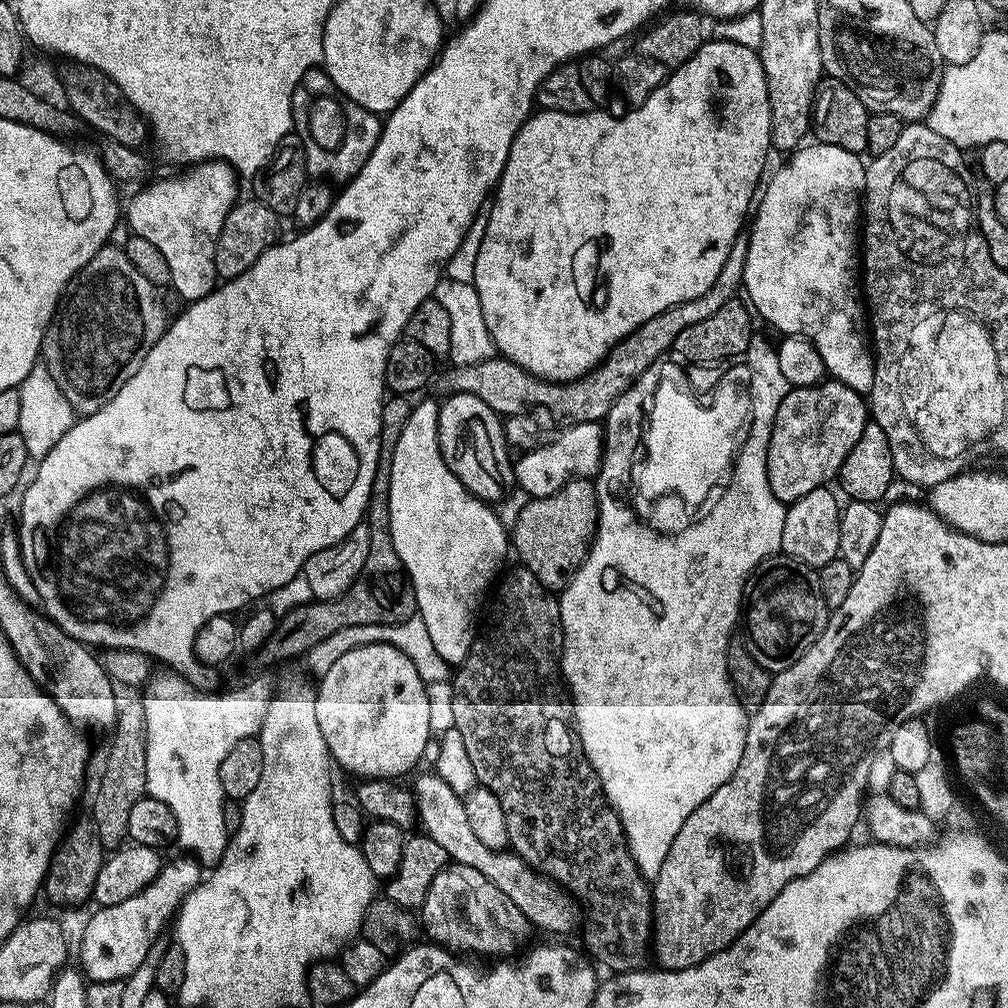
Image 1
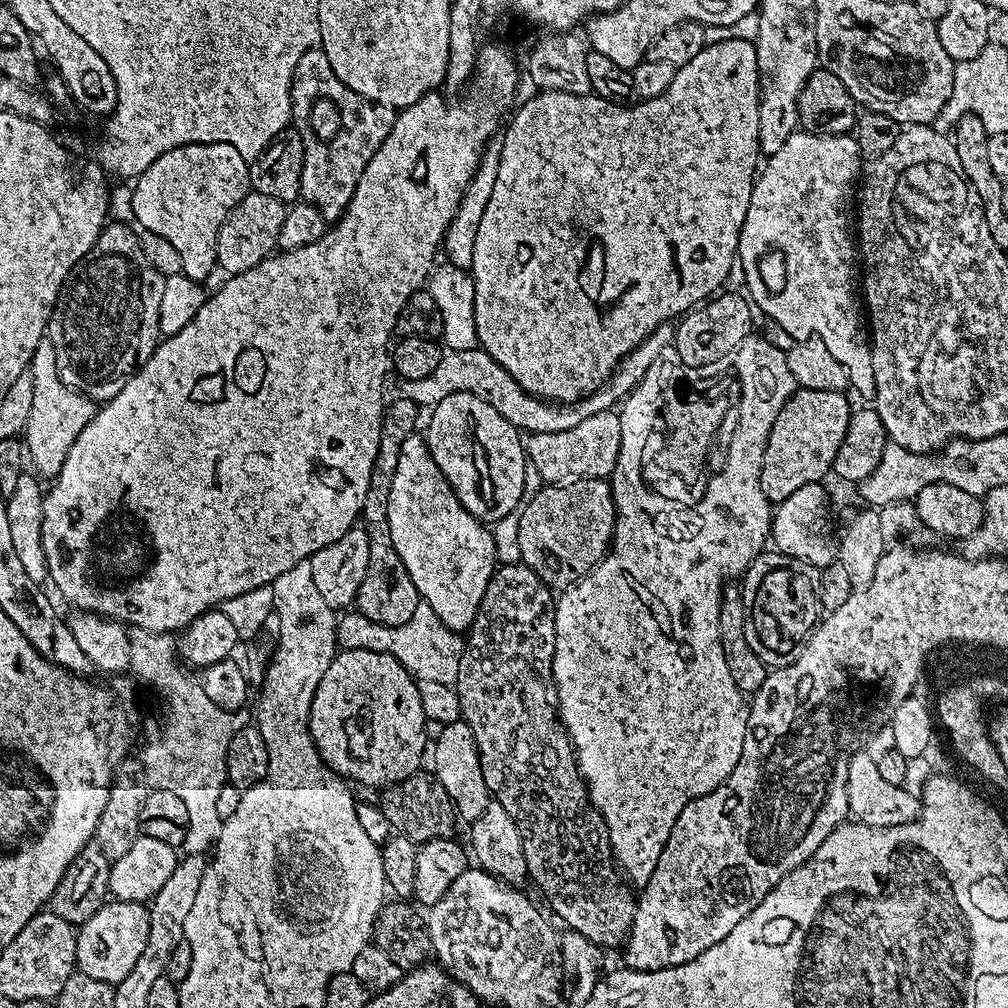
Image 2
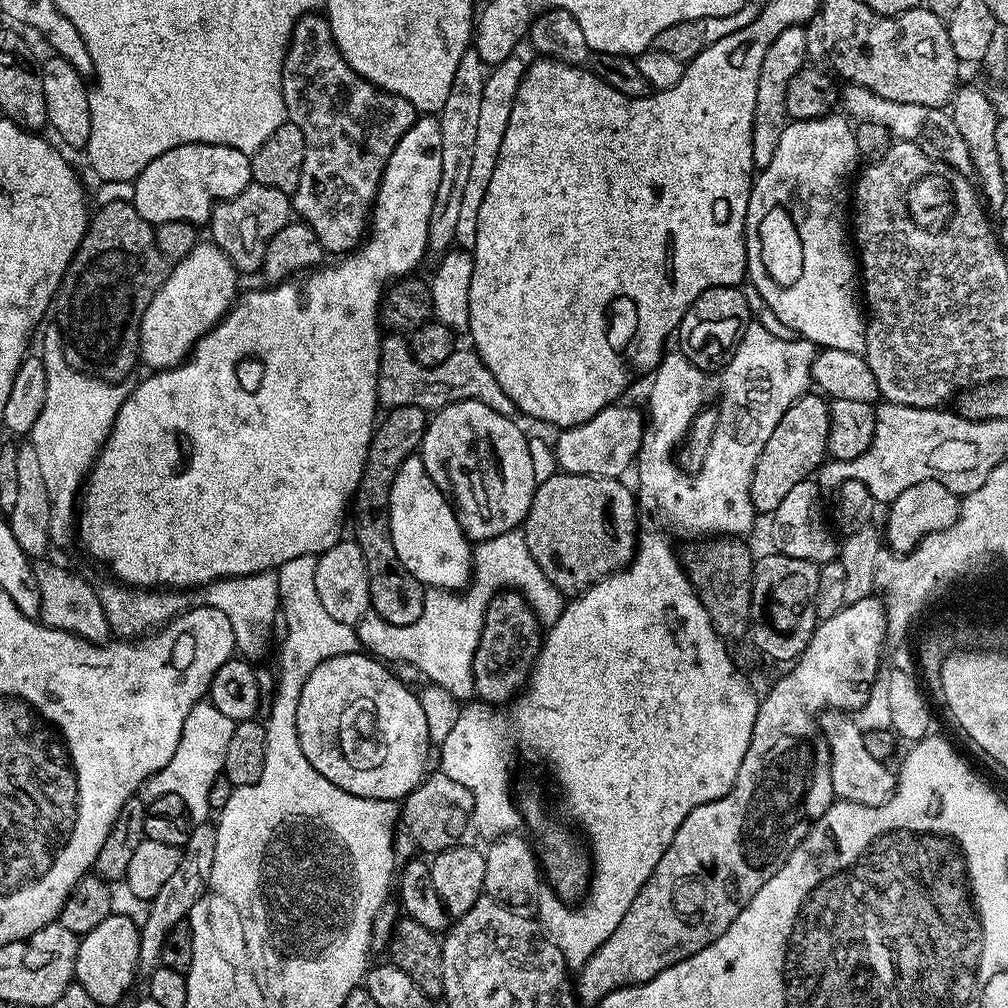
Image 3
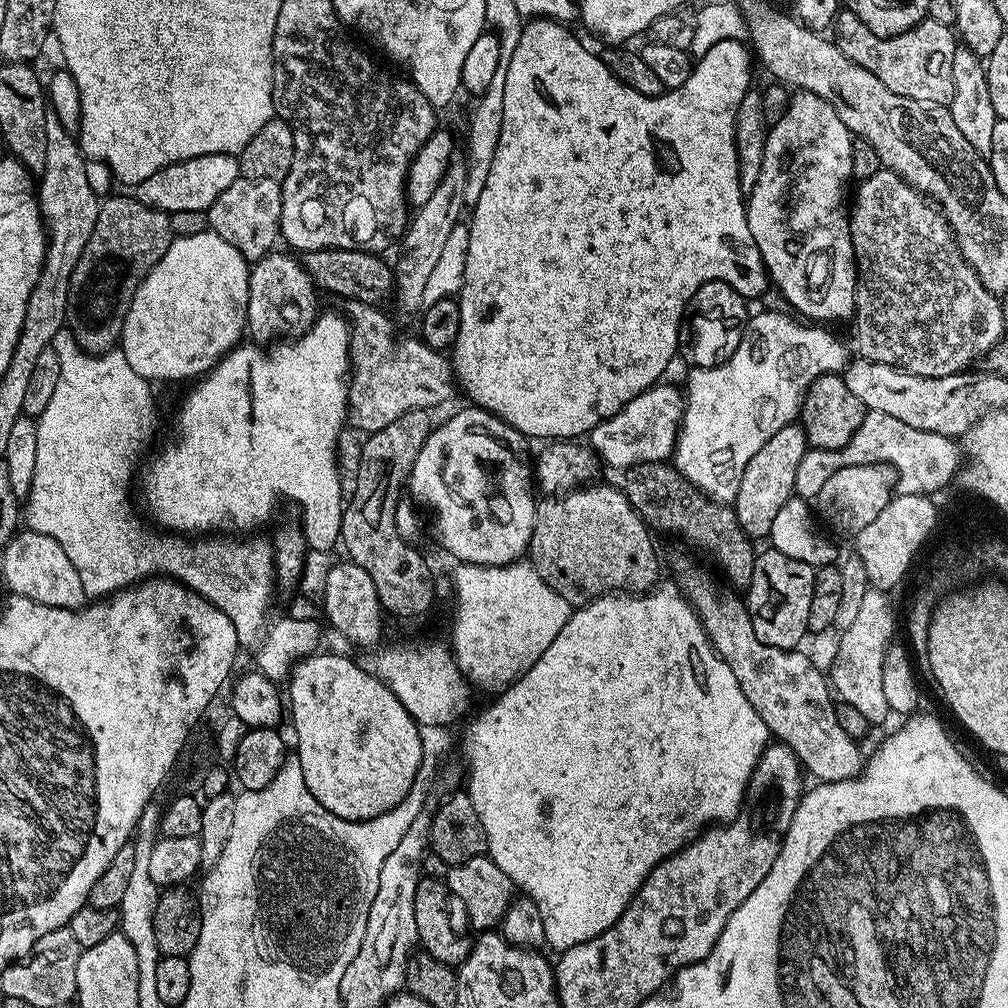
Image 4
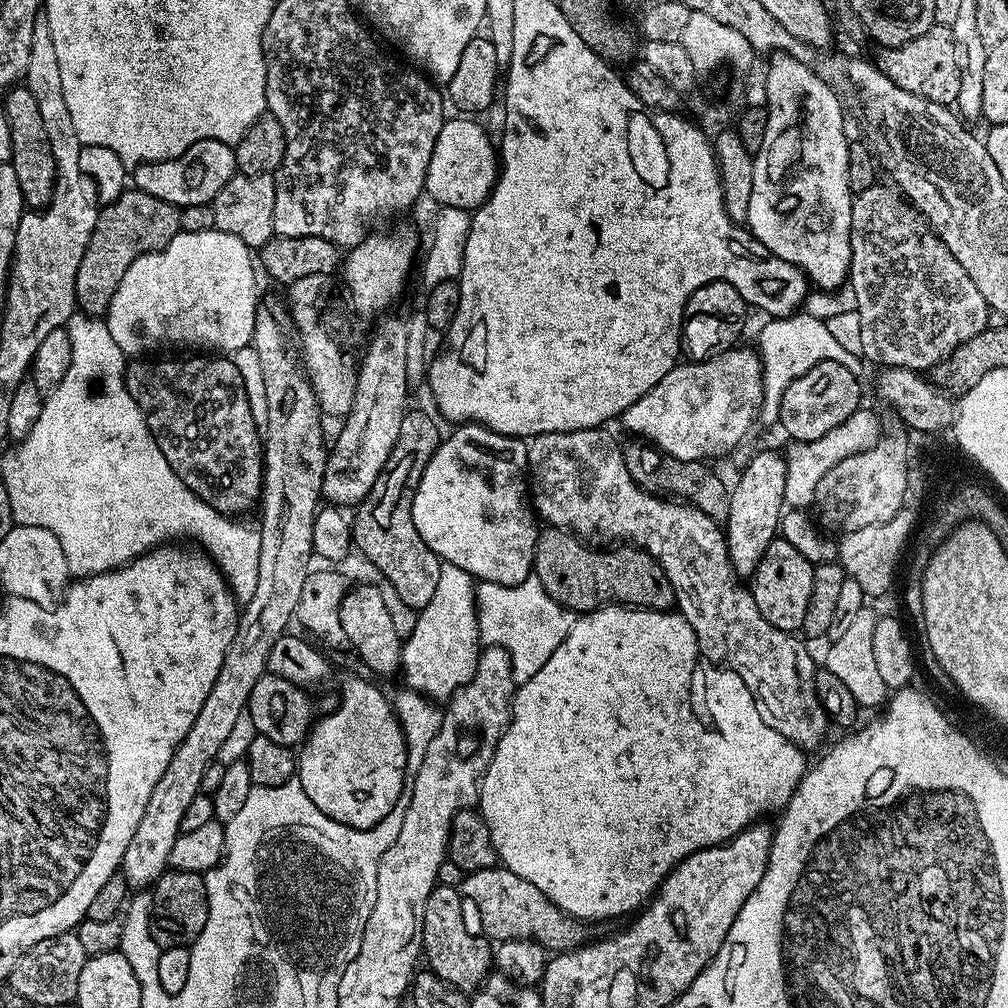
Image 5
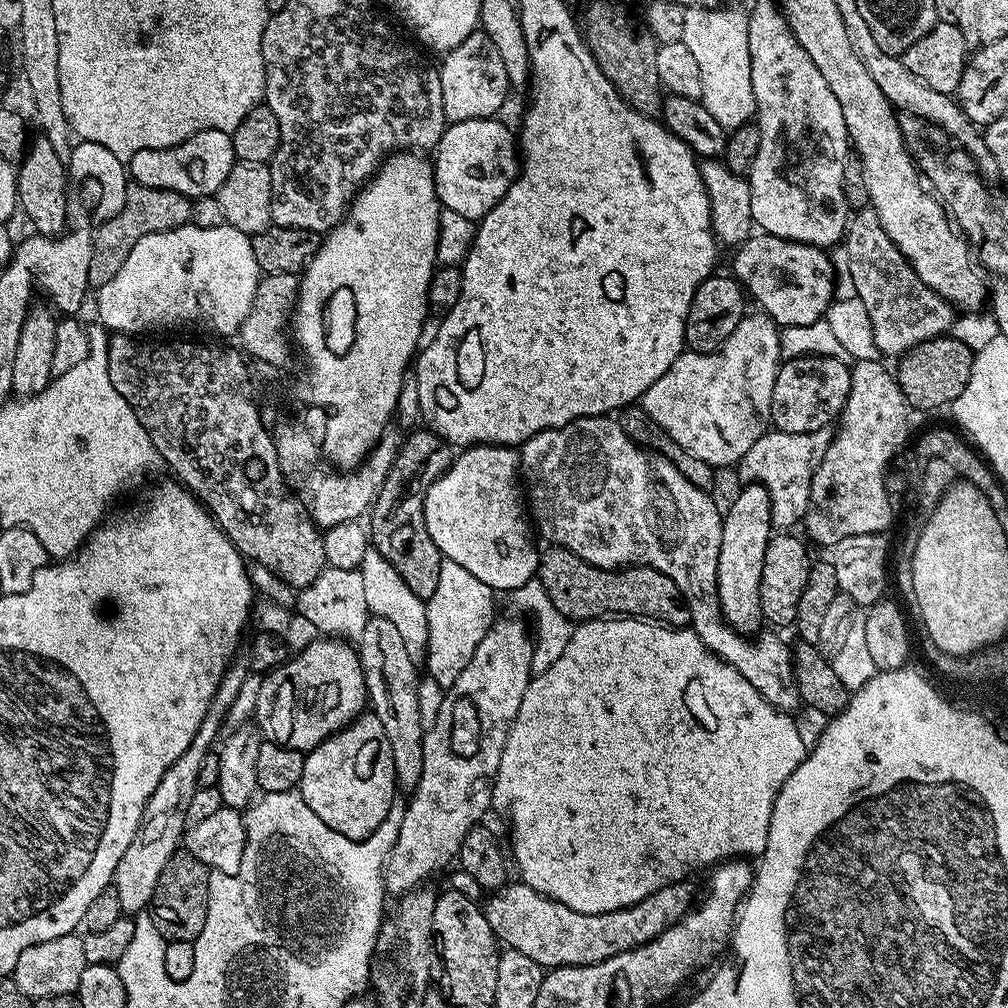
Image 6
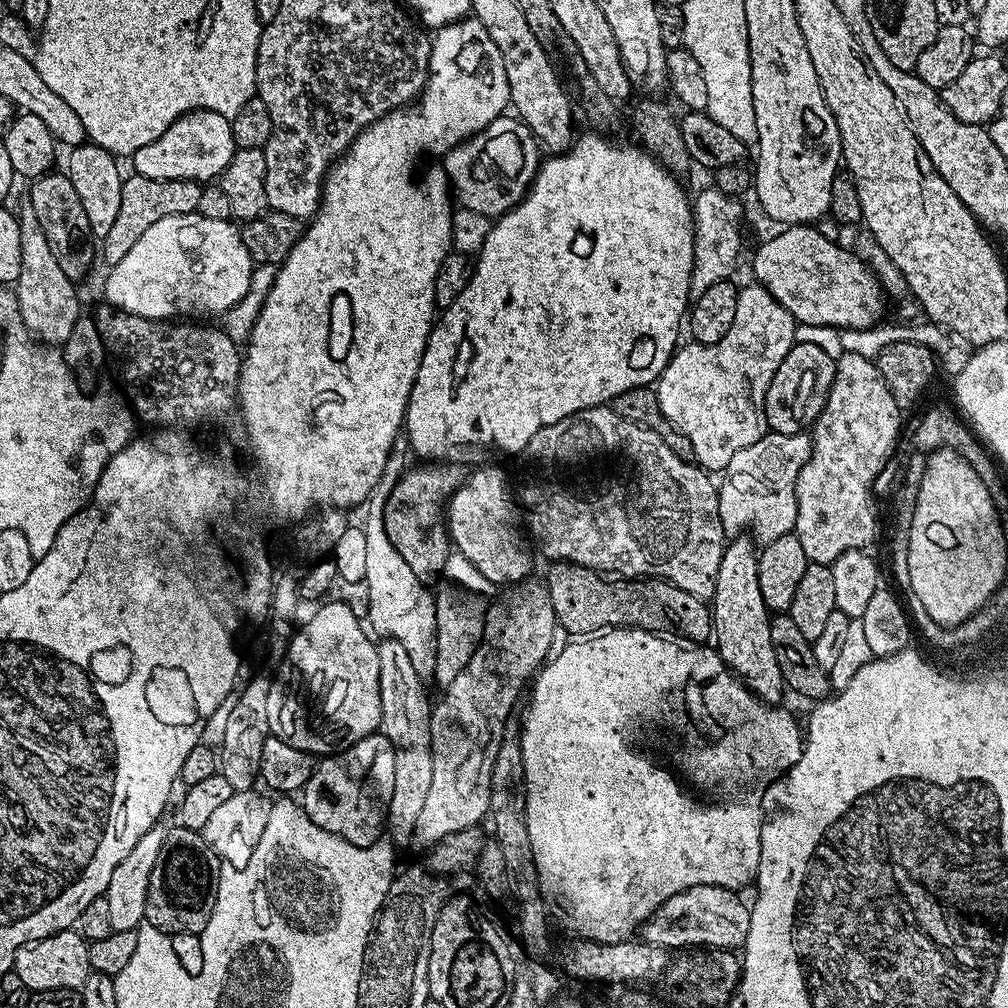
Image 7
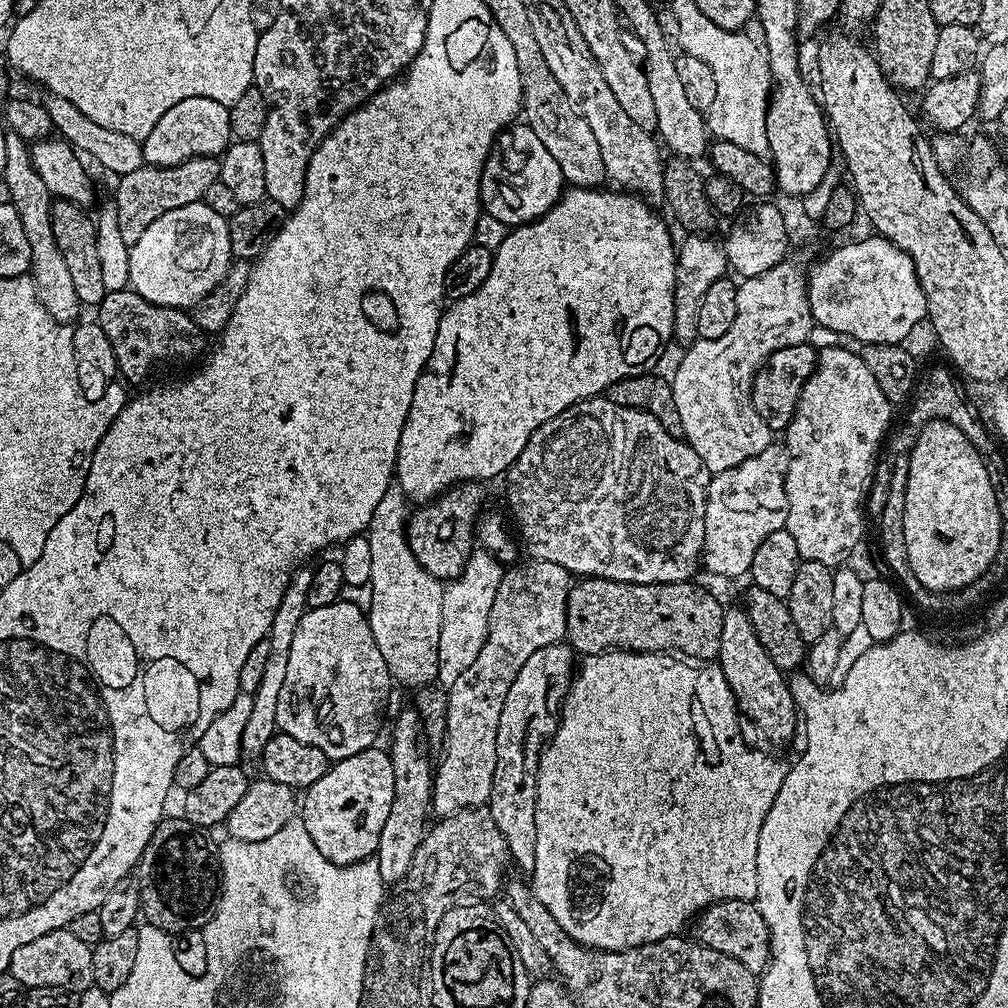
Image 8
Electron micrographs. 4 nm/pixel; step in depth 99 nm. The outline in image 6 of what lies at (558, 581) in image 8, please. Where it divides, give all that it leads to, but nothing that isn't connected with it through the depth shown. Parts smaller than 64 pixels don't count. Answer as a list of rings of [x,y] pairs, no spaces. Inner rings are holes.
[[[508,616],[505,620],[496,618],[493,621],[482,642],[478,643],[469,665],[445,691],[437,718],[425,731],[422,778],[418,778],[418,786],[411,793],[412,801],[407,801],[404,817],[398,826],[398,838],[394,838],[394,846],[384,863],[385,893],[410,892],[428,882],[439,868],[446,867],[451,860],[453,863],[460,855],[462,838],[466,838],[468,831],[483,821],[480,819],[494,803],[492,782],[496,778],[508,731],[512,729],[518,706],[522,706],[522,698],[532,676],[533,637],[530,635],[529,625],[523,619],[520,620]]]

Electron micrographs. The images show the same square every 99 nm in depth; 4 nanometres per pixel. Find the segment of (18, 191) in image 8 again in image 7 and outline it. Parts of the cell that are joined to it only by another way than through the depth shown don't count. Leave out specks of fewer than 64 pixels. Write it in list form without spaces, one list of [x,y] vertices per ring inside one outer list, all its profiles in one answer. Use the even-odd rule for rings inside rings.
[[[21,203],[18,209],[20,228],[21,267],[17,281],[14,283],[16,300],[20,306],[20,317],[31,335],[49,346],[62,346],[74,330],[76,321],[80,320],[82,309],[76,294],[77,285],[67,278],[59,269],[46,241],[46,234],[35,217],[32,204]]]

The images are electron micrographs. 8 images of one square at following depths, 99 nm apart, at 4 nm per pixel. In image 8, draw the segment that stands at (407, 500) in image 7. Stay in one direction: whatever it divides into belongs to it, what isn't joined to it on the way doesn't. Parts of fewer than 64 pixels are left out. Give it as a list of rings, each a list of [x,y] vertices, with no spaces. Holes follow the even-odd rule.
[[[479,480],[463,481],[447,488],[435,500],[421,503],[417,507],[420,509],[409,515],[406,531],[410,550],[420,565],[441,582],[455,580],[473,554],[472,539],[477,539],[478,521],[485,511],[484,499],[488,496],[484,488],[487,487]]]

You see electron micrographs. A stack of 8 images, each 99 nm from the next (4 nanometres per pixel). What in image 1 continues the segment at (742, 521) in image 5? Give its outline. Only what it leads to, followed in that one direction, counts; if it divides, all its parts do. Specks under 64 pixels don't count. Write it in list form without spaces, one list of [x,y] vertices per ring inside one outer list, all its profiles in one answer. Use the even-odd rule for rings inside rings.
[[[828,378],[814,386],[789,387],[772,420],[768,443],[768,481],[774,498],[787,506],[810,494],[810,490],[835,481],[846,454],[854,450],[854,442],[858,442],[869,422],[870,408],[865,397],[840,380]]]

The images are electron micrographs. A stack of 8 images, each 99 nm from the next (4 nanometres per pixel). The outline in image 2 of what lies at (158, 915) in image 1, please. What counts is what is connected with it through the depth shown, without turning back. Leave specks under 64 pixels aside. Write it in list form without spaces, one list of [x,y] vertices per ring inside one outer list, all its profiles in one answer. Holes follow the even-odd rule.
[[[136,906],[120,907],[124,908],[102,907],[75,933],[76,972],[105,990],[116,988],[118,982],[130,974],[134,962],[138,962],[138,954],[142,954],[144,918],[141,909]]]

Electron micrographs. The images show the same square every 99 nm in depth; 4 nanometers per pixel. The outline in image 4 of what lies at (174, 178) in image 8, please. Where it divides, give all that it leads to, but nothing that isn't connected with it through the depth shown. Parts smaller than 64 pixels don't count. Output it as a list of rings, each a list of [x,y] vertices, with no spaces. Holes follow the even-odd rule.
[[[109,195],[100,205],[98,222],[90,234],[90,242],[70,274],[67,327],[72,327],[75,343],[85,352],[103,354],[119,345],[120,331],[128,308],[144,276],[166,254],[173,242],[169,213],[159,212],[135,195]]]

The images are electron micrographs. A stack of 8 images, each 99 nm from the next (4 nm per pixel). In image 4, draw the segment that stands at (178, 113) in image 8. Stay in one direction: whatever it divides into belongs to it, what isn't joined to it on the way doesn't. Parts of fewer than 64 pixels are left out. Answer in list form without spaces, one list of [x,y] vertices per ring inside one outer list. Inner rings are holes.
[[[206,154],[198,158],[184,160],[181,164],[171,164],[158,174],[150,174],[148,180],[144,180],[138,186],[138,198],[144,204],[151,204],[159,212],[173,213],[178,210],[205,211],[207,205],[226,190],[238,178],[238,160],[234,156],[219,156],[218,154]]]

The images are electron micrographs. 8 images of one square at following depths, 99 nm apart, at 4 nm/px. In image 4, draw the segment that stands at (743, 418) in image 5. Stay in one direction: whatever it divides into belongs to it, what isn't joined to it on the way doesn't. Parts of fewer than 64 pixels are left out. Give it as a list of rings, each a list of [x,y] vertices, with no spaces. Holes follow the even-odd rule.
[[[657,383],[638,394],[638,398],[634,398],[623,410],[614,414],[612,419],[603,420],[590,433],[590,447],[603,463],[605,460],[612,468],[627,470],[635,464],[664,462],[673,455],[680,430],[682,396],[664,383]]]

